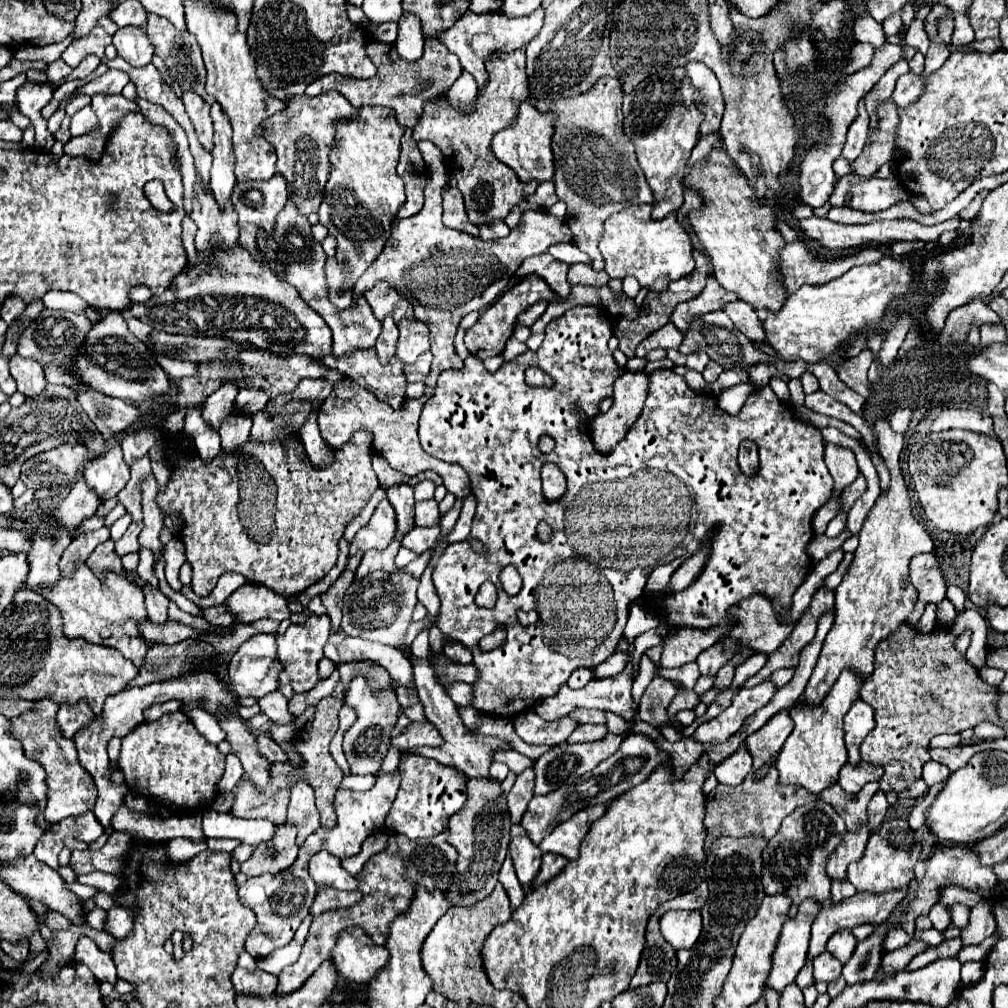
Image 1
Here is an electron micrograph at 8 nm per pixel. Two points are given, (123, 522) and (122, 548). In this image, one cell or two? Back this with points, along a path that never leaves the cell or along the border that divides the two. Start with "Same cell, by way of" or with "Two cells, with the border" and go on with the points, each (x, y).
Two cells, with the border (114, 543), (123, 537), (129, 525), (133, 522)

